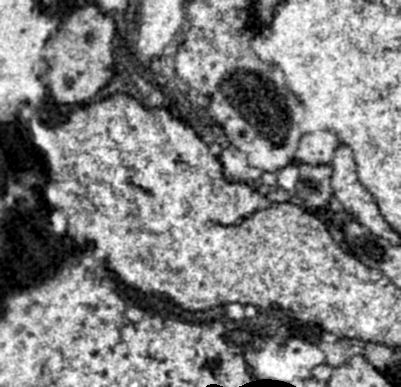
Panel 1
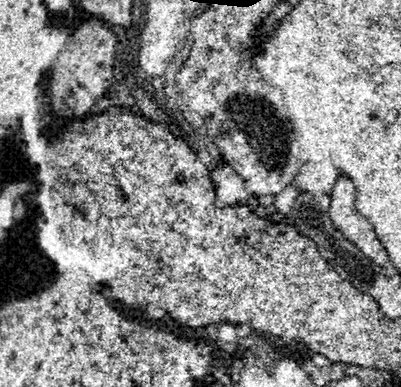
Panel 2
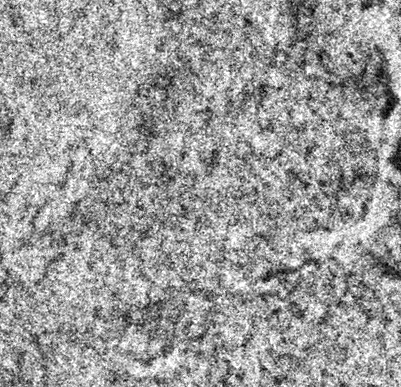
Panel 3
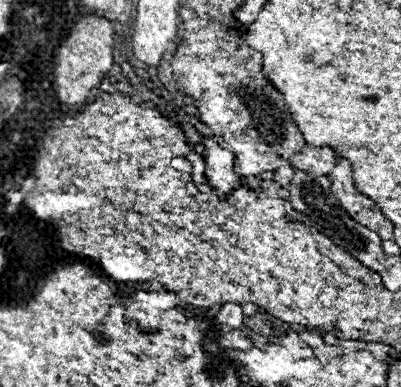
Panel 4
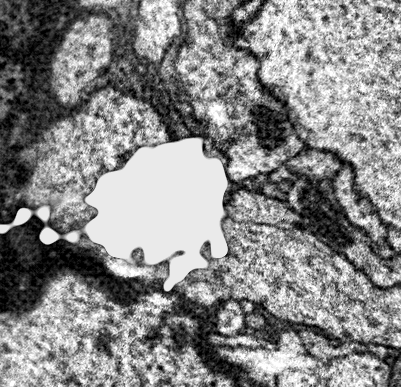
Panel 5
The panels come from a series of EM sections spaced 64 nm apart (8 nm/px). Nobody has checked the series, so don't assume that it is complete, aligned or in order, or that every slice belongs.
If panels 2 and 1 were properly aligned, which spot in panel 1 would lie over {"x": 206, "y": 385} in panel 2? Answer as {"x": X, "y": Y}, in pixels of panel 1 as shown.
{"x": 214, "y": 366}

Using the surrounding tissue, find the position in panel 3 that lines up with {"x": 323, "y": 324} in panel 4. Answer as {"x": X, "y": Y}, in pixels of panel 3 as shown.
{"x": 103, "y": 314}

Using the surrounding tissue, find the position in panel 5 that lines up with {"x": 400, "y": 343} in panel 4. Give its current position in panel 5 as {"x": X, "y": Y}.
{"x": 400, "y": 344}

